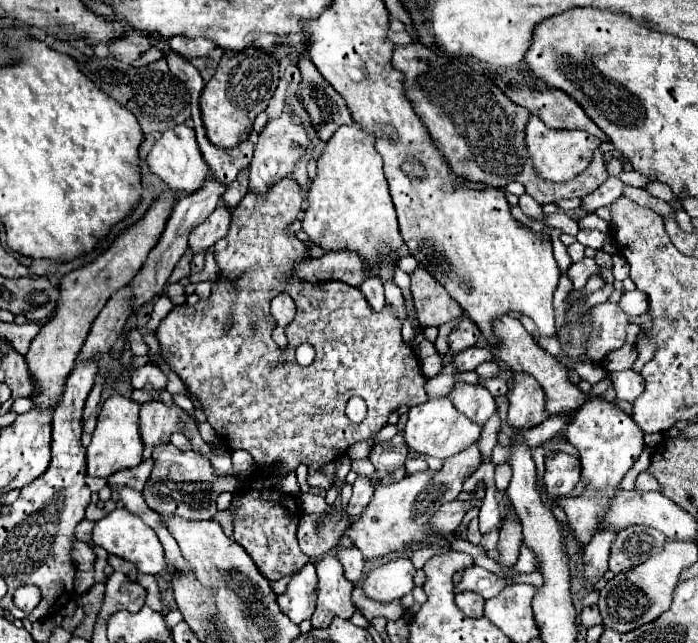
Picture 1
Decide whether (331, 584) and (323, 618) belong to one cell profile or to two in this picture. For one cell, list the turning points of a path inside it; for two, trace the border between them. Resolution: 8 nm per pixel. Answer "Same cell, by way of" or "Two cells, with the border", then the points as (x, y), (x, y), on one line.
Same cell, by way of (322, 594)

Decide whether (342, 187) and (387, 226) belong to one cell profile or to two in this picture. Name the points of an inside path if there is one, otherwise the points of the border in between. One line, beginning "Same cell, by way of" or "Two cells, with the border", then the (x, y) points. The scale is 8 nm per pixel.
Same cell, by way of (368, 203)

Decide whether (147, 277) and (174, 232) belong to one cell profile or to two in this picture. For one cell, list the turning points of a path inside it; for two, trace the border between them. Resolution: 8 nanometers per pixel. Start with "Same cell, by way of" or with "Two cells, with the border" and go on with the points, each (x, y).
Same cell, by way of (157, 254)

